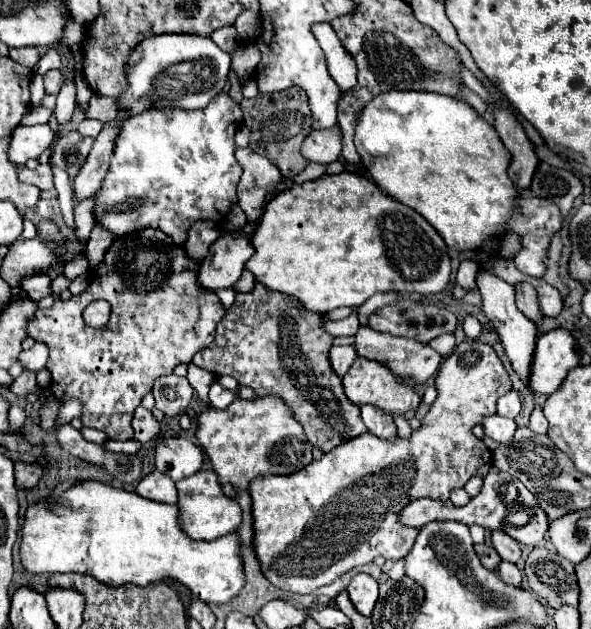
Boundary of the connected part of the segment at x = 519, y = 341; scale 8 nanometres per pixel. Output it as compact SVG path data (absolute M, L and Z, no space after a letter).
M479 269L479 273L477 273L477 287L481 291L481 299L483 299L483 305L481 307L483 307L485 317L497 329L497 333L501 337L501 343L503 343L503 347L507 351L507 357L513 363L513 369L527 383L527 379L529 379L529 363L533 361L533 347L535 347L535 341L537 341L535 323L529 321L525 315L521 315L521 311L517 311L513 285L505 283L495 273L489 273L487 269Z

